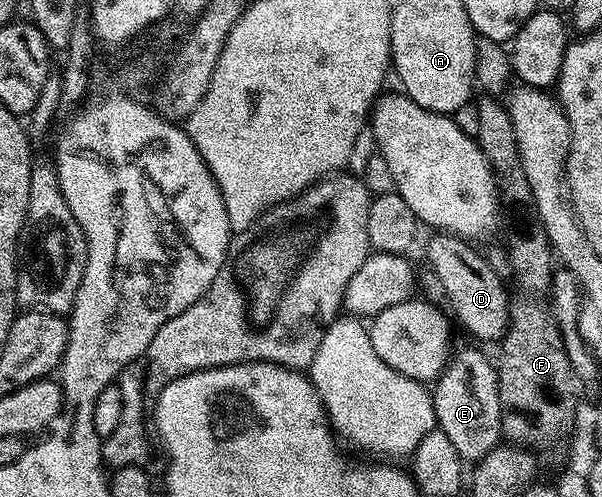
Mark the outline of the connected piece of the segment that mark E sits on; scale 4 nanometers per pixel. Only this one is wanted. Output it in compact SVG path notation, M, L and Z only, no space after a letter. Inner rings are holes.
M468 346L451 355L432 388L435 423L459 452L464 462L477 462L501 441L502 405L499 402L497 367Z

